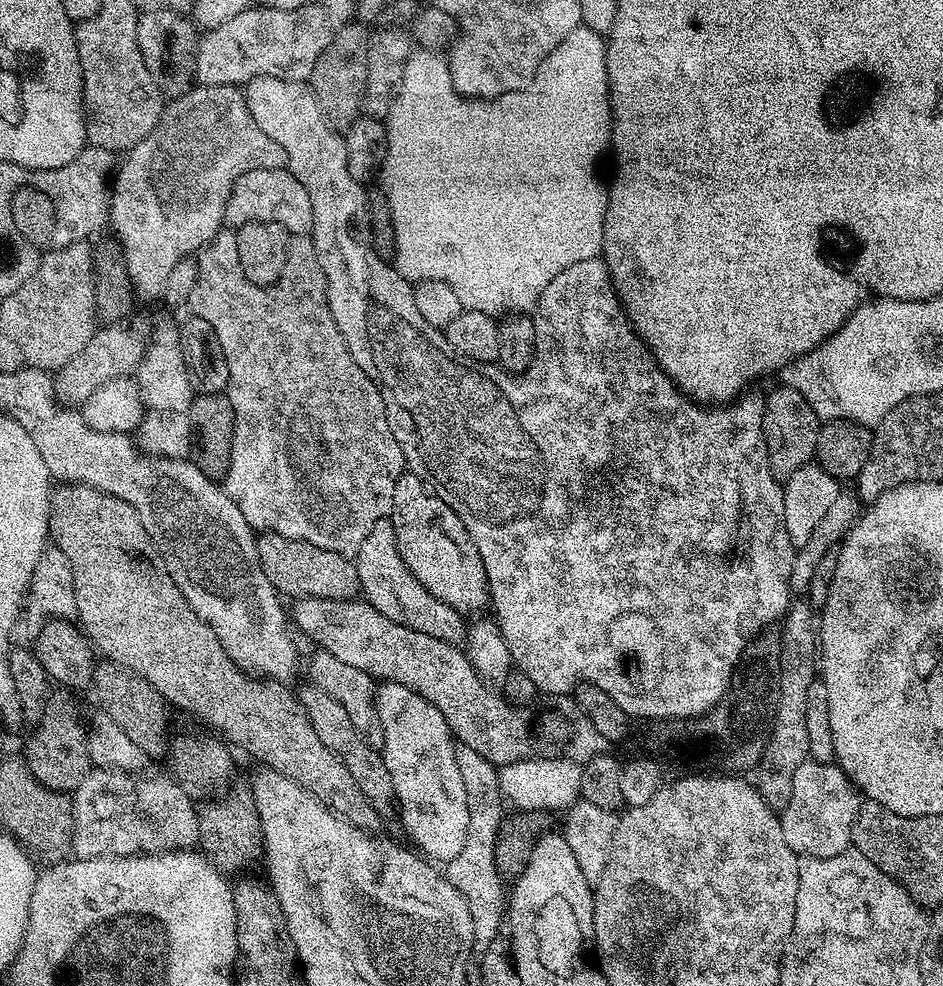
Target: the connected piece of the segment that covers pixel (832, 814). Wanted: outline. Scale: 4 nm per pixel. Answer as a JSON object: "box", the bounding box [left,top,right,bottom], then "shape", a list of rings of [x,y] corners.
{"box":[780,758,861,860],"shape":[[[811,758],[805,760],[802,766],[798,766],[798,770],[794,770],[790,802],[786,802],[780,816],[786,846],[790,846],[797,857],[813,856],[819,860],[834,858],[834,854],[849,851],[854,818],[861,803],[861,793],[839,764],[823,764]]]}

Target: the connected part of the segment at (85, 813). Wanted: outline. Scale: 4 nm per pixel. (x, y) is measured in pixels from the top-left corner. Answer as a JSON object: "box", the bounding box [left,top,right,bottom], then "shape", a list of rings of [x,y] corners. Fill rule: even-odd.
{"box":[72,766,200,860],"shape":[[[107,766],[97,767],[89,771],[88,777],[74,789],[74,803],[72,813],[76,829],[72,839],[72,852],[81,860],[95,860],[97,858],[111,858],[114,856],[143,856],[145,854],[159,854],[162,852],[187,852],[195,849],[200,843],[200,813],[197,805],[182,790],[182,786],[177,782],[176,777],[171,774],[165,776],[140,776],[144,774],[133,774],[123,770],[113,770]]]}

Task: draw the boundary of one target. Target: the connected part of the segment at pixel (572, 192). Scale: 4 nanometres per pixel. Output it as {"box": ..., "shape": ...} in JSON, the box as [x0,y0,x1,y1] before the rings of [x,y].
{"box":[378,26,612,318],"shape":[[[583,26],[570,30],[570,34],[566,34],[564,41],[562,41],[562,43],[550,54],[550,58],[546,58],[546,62],[542,62],[538,74],[527,86],[517,92],[511,92],[505,96],[500,96],[496,100],[474,100],[467,96],[460,95],[455,86],[452,85],[452,75],[448,73],[448,61],[443,55],[437,54],[432,50],[413,51],[411,58],[406,62],[406,70],[402,74],[400,88],[396,91],[396,99],[393,100],[391,108],[388,109],[386,127],[388,130],[388,149],[386,150],[384,165],[380,168],[378,185],[380,184],[381,190],[384,191],[384,196],[388,199],[388,208],[392,211],[392,213],[390,213],[390,219],[392,222],[392,229],[396,235],[396,259],[394,261],[394,266],[398,270],[398,274],[402,274],[402,278],[406,278],[409,282],[419,282],[422,280],[446,282],[446,286],[450,286],[450,290],[454,290],[454,294],[458,294],[458,302],[462,302],[462,306],[465,310],[470,312],[484,312],[487,316],[496,318],[501,314],[531,313],[532,309],[536,307],[536,303],[542,294],[542,290],[546,290],[546,286],[550,286],[550,282],[558,274],[562,274],[562,270],[566,270],[566,266],[574,266],[574,262],[595,260],[601,255],[604,247],[604,219],[606,218],[606,206],[608,205],[608,189],[605,181],[600,181],[600,159],[602,159],[603,156],[605,159],[612,139],[612,102],[608,99],[606,40],[601,33]]]}

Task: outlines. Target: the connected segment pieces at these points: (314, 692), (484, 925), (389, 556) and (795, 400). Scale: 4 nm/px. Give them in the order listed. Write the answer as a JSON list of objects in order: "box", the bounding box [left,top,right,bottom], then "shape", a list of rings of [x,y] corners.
[{"box":[298,682,396,818],"shape":[[[311,682],[305,684],[304,689],[299,689],[298,695],[318,738],[322,738],[322,746],[326,746],[326,750],[334,752],[336,757],[344,763],[346,770],[350,770],[350,774],[358,782],[362,794],[370,802],[377,817],[384,818],[391,812],[393,815],[396,791],[394,790],[394,782],[390,778],[390,770],[386,770],[383,755],[364,739],[361,732],[354,730],[354,722],[350,722],[350,717],[342,707],[342,702],[330,698],[330,694],[326,694]]]},{"box":[446,824,506,946],"shape":[[[470,824],[472,832],[466,834],[466,846],[453,860],[447,861],[446,875],[448,881],[466,898],[470,906],[470,918],[474,922],[474,934],[477,945],[487,946],[490,941],[501,935],[500,924],[506,920],[506,884],[494,866],[494,844],[492,832],[498,834],[496,824]]]},{"box":[354,519,465,645],"shape":[[[391,519],[378,522],[378,526],[374,526],[370,534],[366,534],[366,542],[362,542],[362,546],[356,551],[354,563],[360,579],[360,592],[363,599],[374,606],[374,610],[386,614],[386,618],[394,622],[445,640],[448,644],[459,645],[465,639],[465,617],[446,602],[434,598],[434,594],[430,594],[426,586],[422,586],[422,582],[414,578],[414,574],[400,557]]]},{"box":[764,386,822,482],"shape":[[[787,386],[779,387],[764,396],[764,437],[770,470],[777,480],[783,482],[802,465],[813,463],[822,421],[814,414],[810,402],[798,394],[798,390]]]}]

